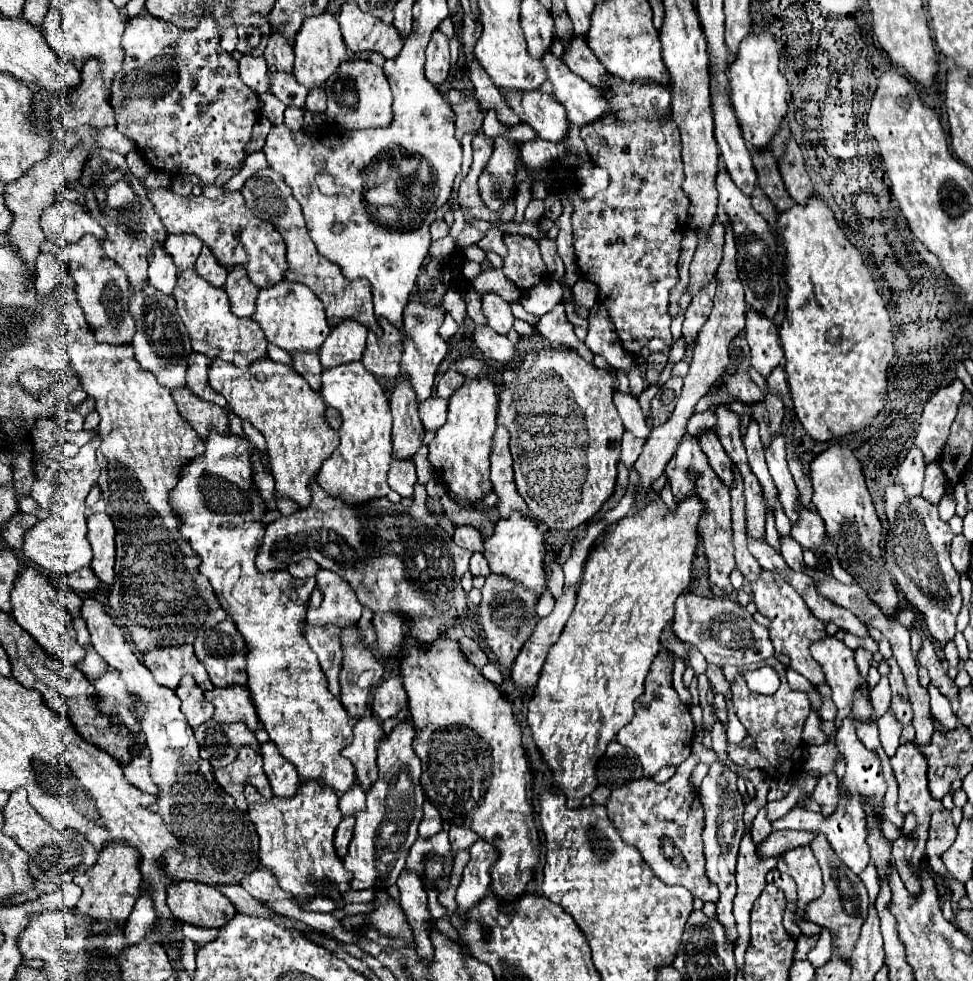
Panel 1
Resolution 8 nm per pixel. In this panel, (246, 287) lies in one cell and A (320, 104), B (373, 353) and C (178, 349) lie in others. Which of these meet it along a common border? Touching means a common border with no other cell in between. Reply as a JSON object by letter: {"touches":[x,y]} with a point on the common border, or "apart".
{"A":"apart","B":"apart","C":"apart"}

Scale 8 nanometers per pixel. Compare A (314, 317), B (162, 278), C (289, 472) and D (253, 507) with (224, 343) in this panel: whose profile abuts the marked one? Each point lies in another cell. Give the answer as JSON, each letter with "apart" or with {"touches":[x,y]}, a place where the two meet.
{"A":{"touches":[261,329]},"B":{"touches":[175,284]},"C":{"touches":[239,366]},"D":"apart"}

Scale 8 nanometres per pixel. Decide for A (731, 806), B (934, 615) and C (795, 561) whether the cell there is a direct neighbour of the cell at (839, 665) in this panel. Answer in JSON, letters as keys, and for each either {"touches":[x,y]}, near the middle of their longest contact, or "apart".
{"A":"apart","B":"apart","C":"apart"}

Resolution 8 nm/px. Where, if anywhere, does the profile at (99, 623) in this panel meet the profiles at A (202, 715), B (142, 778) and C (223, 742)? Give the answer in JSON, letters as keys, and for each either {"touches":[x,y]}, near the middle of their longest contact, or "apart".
{"A":{"touches":[182,711]},"B":{"touches":[151,777]},"C":{"touches":[199,751]}}

